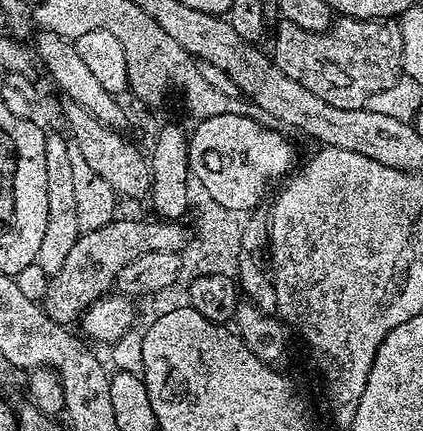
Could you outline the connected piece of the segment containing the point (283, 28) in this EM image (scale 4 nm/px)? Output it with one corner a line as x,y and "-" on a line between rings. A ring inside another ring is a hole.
335,18
322,32
309,32
287,21
279,22
274,31
274,63
292,81
300,81
304,89
316,93
320,101
336,105
336,109
360,109
368,97
394,86
404,72
402,25
392,19

